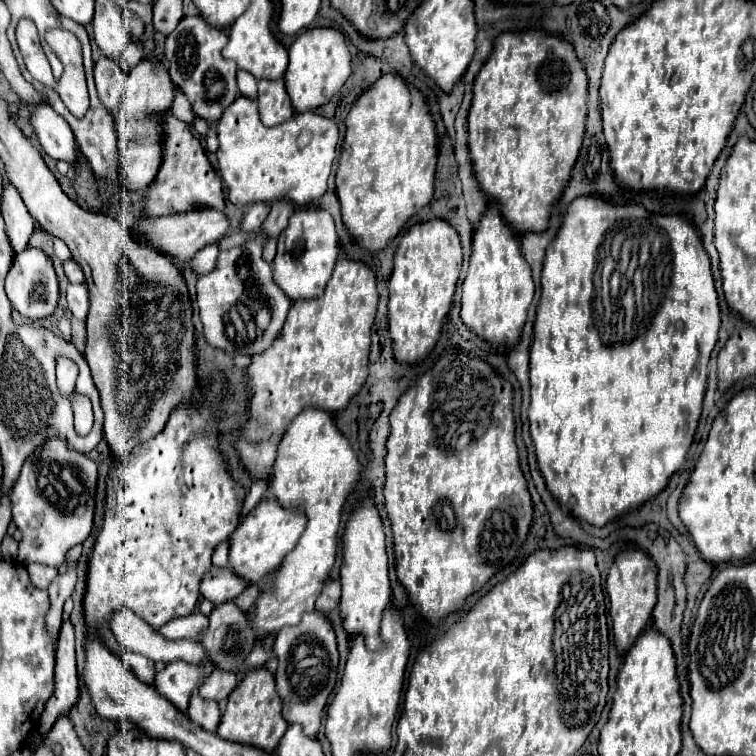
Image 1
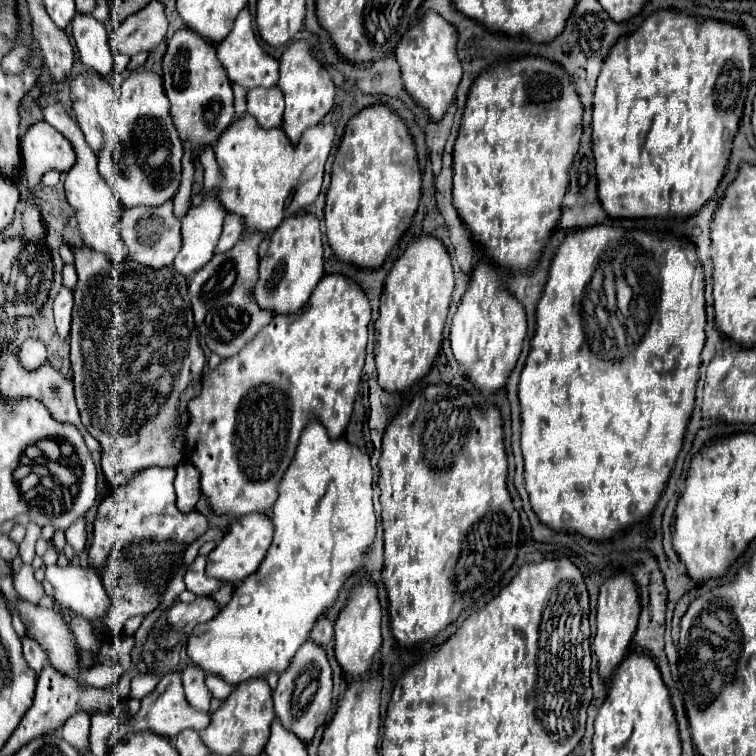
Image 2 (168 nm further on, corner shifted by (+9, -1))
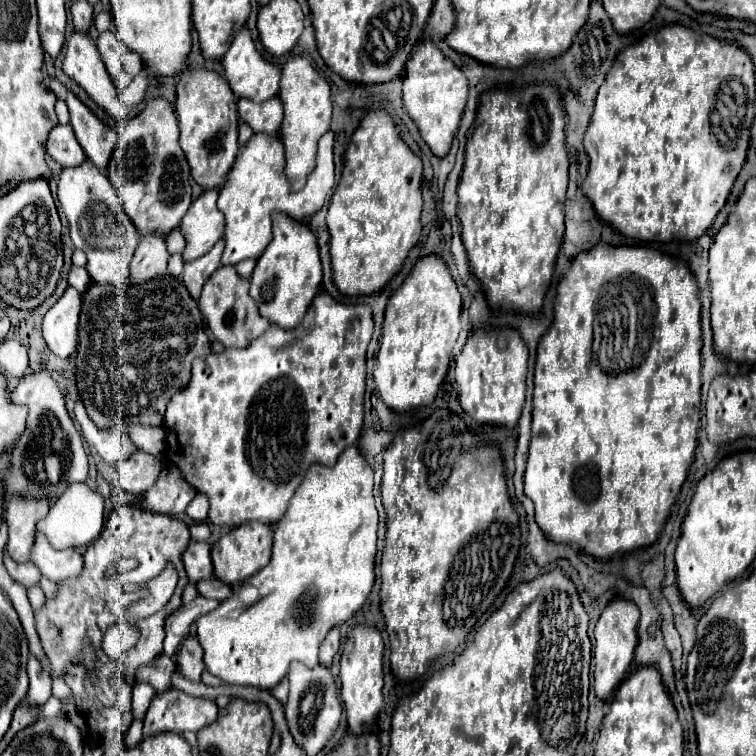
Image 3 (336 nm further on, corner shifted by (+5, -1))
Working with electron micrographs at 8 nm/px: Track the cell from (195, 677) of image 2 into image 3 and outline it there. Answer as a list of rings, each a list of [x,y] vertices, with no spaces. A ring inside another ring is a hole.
[[[186,638],[186,640],[180,644],[176,664],[178,664],[176,670],[178,670],[186,680],[200,682],[200,676],[202,676],[202,672],[204,672],[206,668],[204,668],[204,652],[202,652],[202,648],[200,648],[200,644],[198,644],[196,638]]]

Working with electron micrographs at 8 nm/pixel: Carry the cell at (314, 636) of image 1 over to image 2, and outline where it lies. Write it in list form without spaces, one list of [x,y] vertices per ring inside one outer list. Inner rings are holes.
[[[306,640],[298,650],[292,666],[280,674],[278,688],[274,690],[274,710],[282,726],[294,732],[300,740],[312,742],[320,724],[326,722],[326,716],[332,708],[332,668],[326,660],[322,646]]]

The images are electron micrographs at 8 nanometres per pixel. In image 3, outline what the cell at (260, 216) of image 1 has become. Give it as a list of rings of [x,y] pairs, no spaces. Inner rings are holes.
[[[218,240],[216,246],[208,254],[204,254],[198,260],[186,264],[182,280],[188,286],[188,290],[194,296],[194,300],[198,300],[200,288],[204,286],[204,280],[208,280],[208,276],[212,276],[212,272],[216,268],[220,268],[220,264],[222,264],[220,262],[222,260],[222,252],[224,252],[224,240]]]

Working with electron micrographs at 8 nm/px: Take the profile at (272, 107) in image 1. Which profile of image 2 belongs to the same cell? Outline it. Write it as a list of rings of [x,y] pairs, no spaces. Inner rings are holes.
[[[252,88],[248,90],[248,114],[258,120],[262,128],[276,128],[282,124],[284,112],[284,96],[280,96],[280,88]]]

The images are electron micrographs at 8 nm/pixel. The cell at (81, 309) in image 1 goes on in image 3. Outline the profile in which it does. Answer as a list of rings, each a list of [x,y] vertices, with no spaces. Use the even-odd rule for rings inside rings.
[[[68,286],[62,298],[44,316],[42,322],[44,340],[48,348],[60,358],[68,358],[76,352],[80,304],[82,304],[80,292]]]

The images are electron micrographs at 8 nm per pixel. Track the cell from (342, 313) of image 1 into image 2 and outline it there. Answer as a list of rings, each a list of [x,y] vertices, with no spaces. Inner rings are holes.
[[[328,274],[320,280],[320,284],[316,284],[316,288],[314,288],[314,292],[308,300],[308,306],[302,312],[298,312],[296,316],[276,314],[272,318],[272,322],[266,328],[262,328],[256,334],[256,338],[250,340],[248,346],[244,346],[244,350],[240,350],[232,358],[222,360],[214,370],[210,370],[208,374],[202,376],[200,396],[196,396],[188,402],[190,420],[188,420],[188,426],[186,426],[184,460],[190,460],[200,470],[202,494],[206,496],[214,514],[218,514],[218,516],[226,514],[230,518],[236,518],[236,516],[242,516],[242,514],[248,514],[248,512],[270,512],[272,510],[272,504],[276,502],[276,488],[278,488],[288,464],[294,460],[296,446],[298,446],[298,440],[300,440],[300,432],[304,430],[308,416],[314,414],[322,422],[322,426],[326,428],[326,432],[332,440],[338,440],[344,434],[344,430],[346,430],[346,426],[352,418],[352,408],[354,408],[354,400],[356,400],[356,394],[358,394],[358,386],[360,386],[360,374],[362,374],[362,366],[364,366],[366,340],[368,340],[368,322],[370,322],[370,302],[368,302],[366,294],[362,292],[362,288],[356,286],[354,282],[350,282],[348,278],[340,276],[340,274]]]

